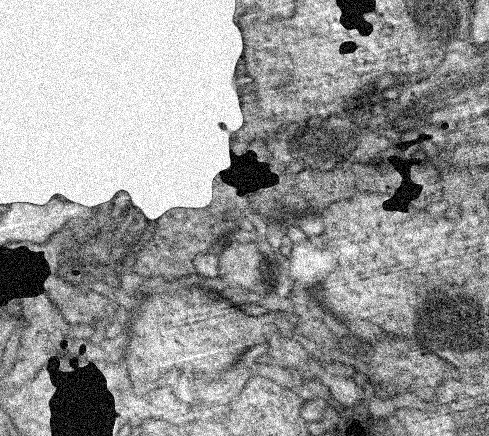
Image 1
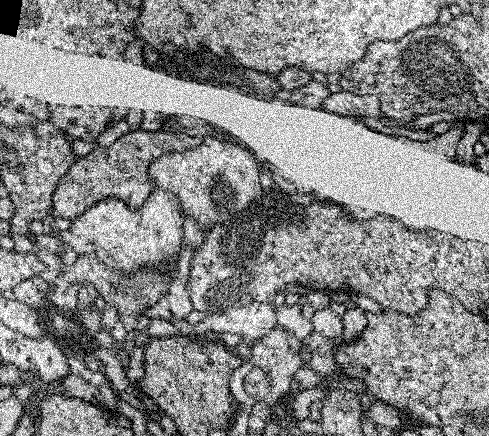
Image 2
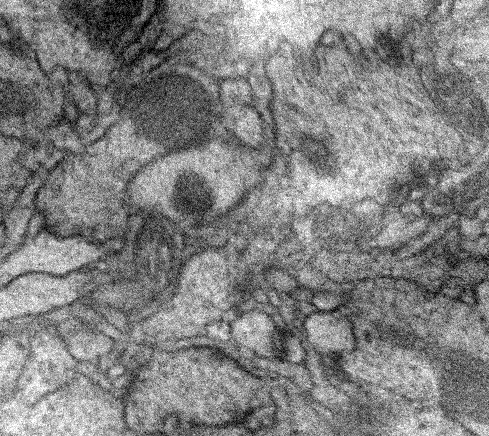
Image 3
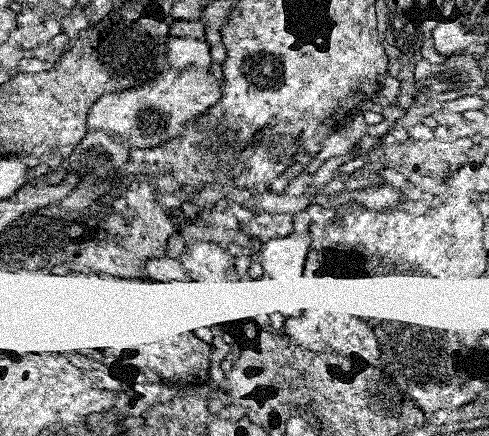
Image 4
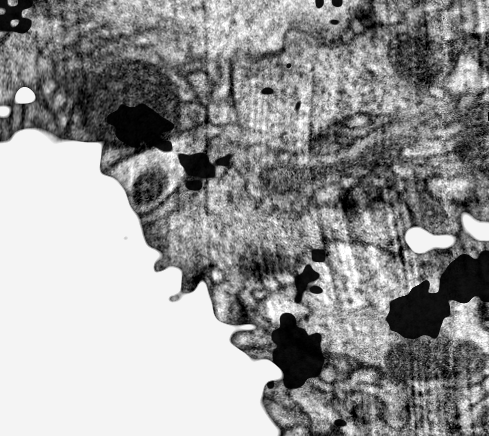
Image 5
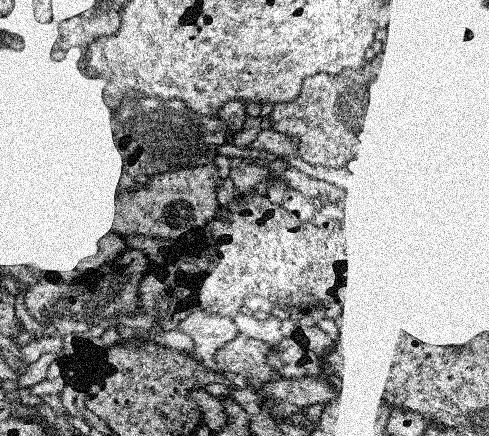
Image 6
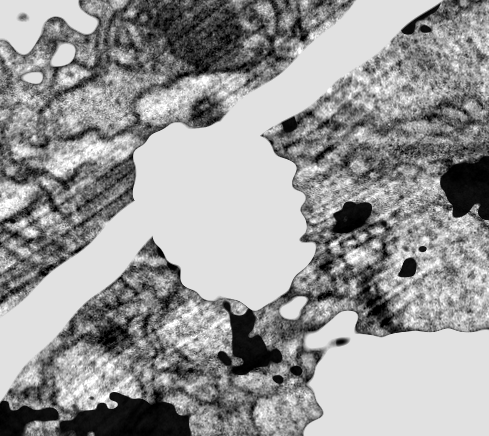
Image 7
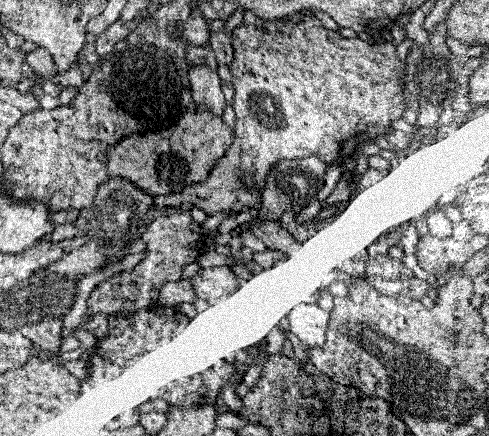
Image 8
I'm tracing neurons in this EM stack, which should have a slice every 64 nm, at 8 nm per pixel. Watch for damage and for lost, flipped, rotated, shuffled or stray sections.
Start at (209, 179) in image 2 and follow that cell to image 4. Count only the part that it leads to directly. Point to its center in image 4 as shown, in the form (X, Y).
(147, 115)

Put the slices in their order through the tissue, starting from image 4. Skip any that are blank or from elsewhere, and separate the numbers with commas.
4, 8, 3, 1, 5, 7, 6, 2

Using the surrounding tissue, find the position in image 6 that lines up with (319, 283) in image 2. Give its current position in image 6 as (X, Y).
(287, 300)

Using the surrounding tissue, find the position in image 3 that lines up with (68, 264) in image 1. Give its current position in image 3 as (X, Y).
(82, 301)

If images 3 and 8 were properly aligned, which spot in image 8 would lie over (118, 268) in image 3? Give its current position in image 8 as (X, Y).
(71, 237)

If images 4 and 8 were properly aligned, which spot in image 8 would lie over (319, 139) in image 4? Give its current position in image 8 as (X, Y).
(328, 181)

